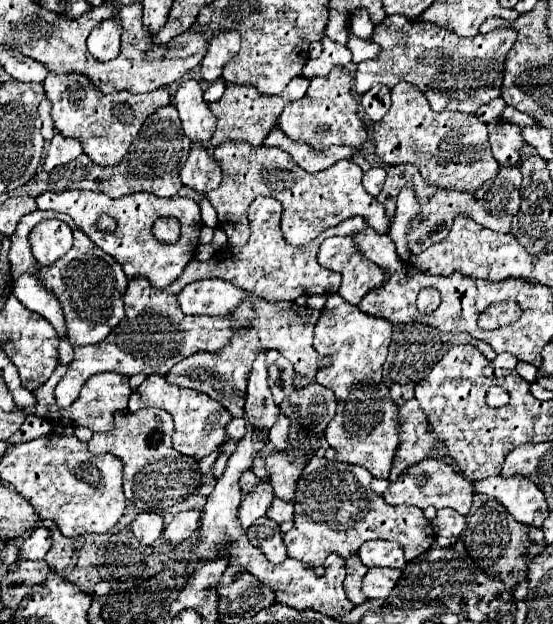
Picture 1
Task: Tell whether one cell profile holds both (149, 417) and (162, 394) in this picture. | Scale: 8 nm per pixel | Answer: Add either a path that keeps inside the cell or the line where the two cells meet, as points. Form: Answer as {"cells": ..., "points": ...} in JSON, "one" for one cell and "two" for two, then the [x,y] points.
{"cells":"two","points":[[126,411],[135,413],[144,407],[159,407],[169,412],[174,422],[172,433],[173,448],[182,455],[198,461]]}

